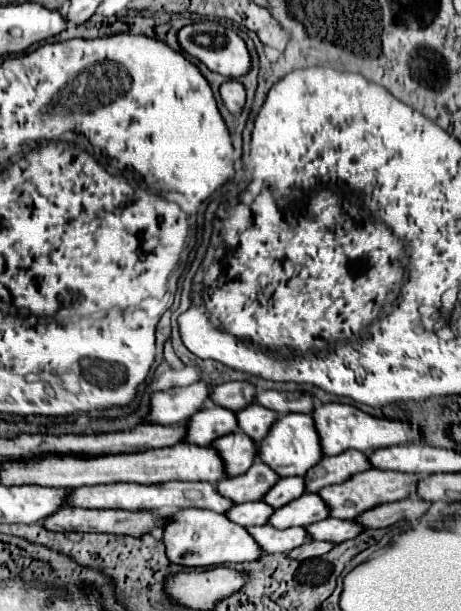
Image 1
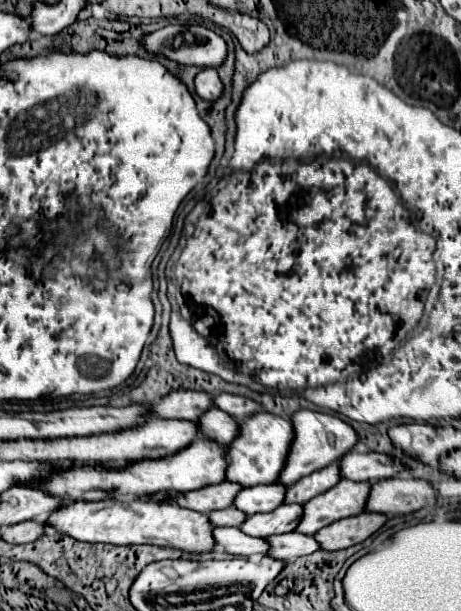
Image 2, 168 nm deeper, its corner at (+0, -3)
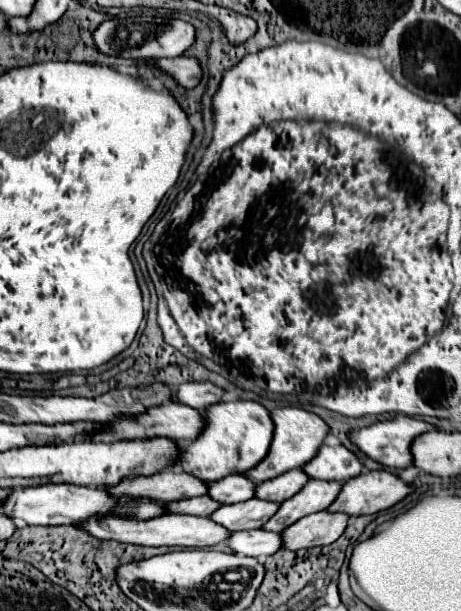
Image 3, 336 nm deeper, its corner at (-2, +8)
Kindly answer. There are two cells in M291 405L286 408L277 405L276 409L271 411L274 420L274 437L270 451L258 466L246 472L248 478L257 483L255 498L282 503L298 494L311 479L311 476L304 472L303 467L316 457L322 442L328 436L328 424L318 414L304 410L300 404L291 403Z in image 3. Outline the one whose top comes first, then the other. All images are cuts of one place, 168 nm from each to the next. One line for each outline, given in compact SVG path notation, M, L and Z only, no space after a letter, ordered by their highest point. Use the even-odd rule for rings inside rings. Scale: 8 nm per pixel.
M291 403L291 405L286 408L277 405L276 409L271 411L272 420L274 420L274 437L270 451L258 466L246 472L248 478L255 480L256 483L272 480L295 468L303 469L310 460L316 457L322 447L322 442L328 436L328 424L318 414L304 410L300 404Z
M304 469L289 470L277 478L257 483L255 498L282 503L298 494L310 479L311 476Z

